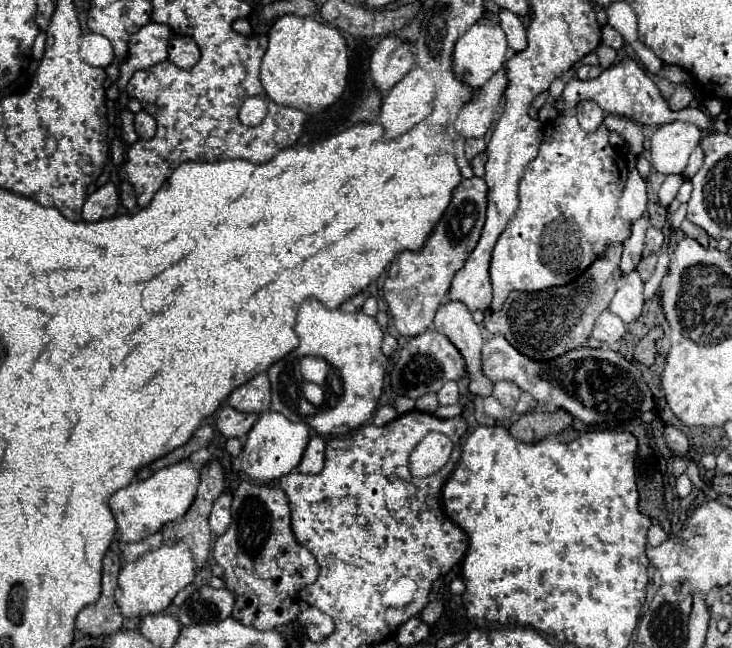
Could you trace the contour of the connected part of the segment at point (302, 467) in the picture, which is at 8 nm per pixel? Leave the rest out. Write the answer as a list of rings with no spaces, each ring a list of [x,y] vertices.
[[[312,437],[302,455],[298,471],[300,473],[320,473],[322,467],[324,467],[324,441],[322,437]]]

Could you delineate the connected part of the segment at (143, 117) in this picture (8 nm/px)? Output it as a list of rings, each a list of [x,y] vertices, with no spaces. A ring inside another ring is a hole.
[[[140,111],[134,115],[134,129],[142,139],[152,139],[152,135],[156,133],[156,119],[146,111]]]

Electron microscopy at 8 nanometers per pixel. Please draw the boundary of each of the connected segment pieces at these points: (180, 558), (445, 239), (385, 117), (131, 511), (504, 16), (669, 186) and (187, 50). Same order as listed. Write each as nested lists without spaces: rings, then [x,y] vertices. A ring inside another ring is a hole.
[[[176,541],[174,545],[162,545],[160,549],[144,553],[138,561],[126,563],[118,577],[118,587],[114,593],[116,603],[122,609],[124,617],[140,617],[144,613],[165,611],[174,599],[174,595],[190,585],[196,575],[196,565],[186,543]]]
[[[478,177],[464,179],[452,195],[452,203],[430,235],[422,251],[402,251],[390,265],[383,287],[384,299],[396,329],[404,337],[414,337],[430,329],[434,313],[446,301],[450,283],[474,251],[486,219],[486,183]]]
[[[414,67],[410,73],[406,73],[384,97],[382,101],[382,115],[380,123],[384,125],[386,137],[398,137],[424,121],[432,113],[432,77],[422,67]]]
[[[186,459],[156,471],[146,481],[130,483],[128,487],[118,489],[110,497],[110,511],[114,513],[117,525],[115,540],[132,543],[146,539],[148,535],[156,533],[166,521],[174,521],[182,517],[196,495],[198,483],[200,483],[200,465],[194,465]]]
[[[502,11],[500,13],[500,27],[504,29],[506,33],[506,39],[508,39],[508,47],[512,51],[524,51],[528,47],[528,37],[526,37],[526,29],[520,21],[518,15],[510,13],[510,11]]]
[[[668,175],[666,177],[666,181],[662,183],[662,187],[658,191],[658,197],[660,197],[660,205],[662,207],[668,207],[674,201],[674,197],[676,197],[676,193],[678,193],[678,189],[680,189],[682,183],[684,183],[684,177],[682,175]]]
[[[174,35],[172,43],[168,43],[168,61],[180,69],[190,69],[200,59],[200,51],[192,37]]]

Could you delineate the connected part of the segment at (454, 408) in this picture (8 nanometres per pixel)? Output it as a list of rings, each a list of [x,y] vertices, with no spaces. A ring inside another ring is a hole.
[[[440,405],[434,415],[440,417],[440,419],[450,419],[450,417],[460,415],[460,413],[462,413],[462,407],[460,405]]]

